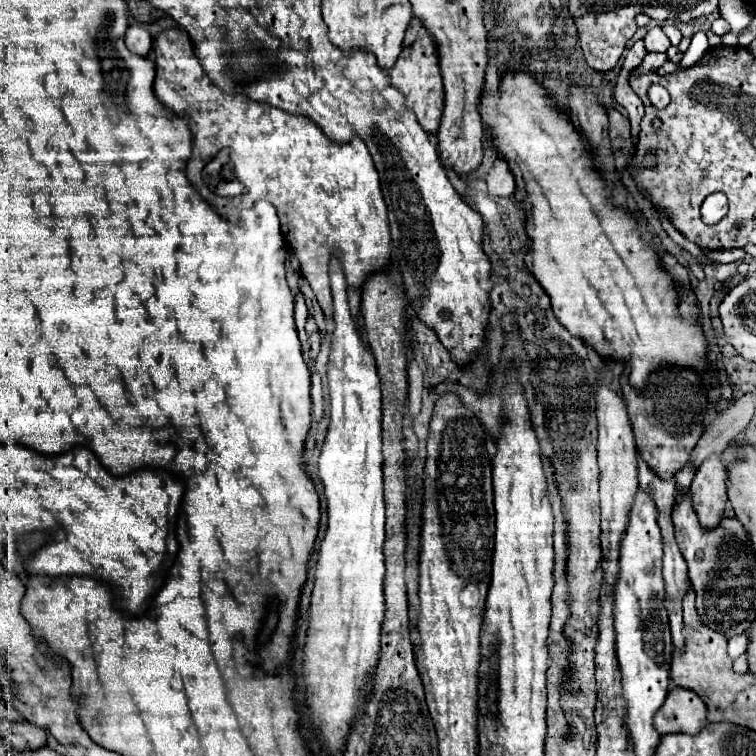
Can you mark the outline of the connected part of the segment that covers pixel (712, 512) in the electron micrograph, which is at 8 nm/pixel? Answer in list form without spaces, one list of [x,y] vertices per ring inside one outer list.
[[[717,453],[699,465],[689,491],[701,525],[715,527],[721,521],[727,503],[727,469],[721,465]]]

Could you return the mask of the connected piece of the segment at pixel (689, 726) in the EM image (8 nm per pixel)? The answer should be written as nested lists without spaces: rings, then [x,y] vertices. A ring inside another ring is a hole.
[[[669,685],[669,695],[659,713],[655,715],[655,729],[661,735],[667,733],[687,733],[697,735],[707,727],[707,707],[689,689]]]

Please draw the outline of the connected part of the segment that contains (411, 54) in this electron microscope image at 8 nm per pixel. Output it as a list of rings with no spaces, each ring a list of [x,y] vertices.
[[[421,35],[413,41],[411,47],[405,47],[397,59],[397,63],[389,69],[391,85],[401,89],[405,95],[407,107],[417,115],[417,121],[427,133],[435,133],[439,127],[439,119],[443,113],[443,79],[439,69],[439,53],[437,43],[431,35]]]

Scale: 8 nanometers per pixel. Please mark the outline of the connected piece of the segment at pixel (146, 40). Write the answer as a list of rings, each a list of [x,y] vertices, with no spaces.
[[[133,23],[129,29],[127,29],[127,35],[125,35],[125,45],[131,53],[135,55],[141,55],[141,57],[147,57],[149,51],[151,51],[151,35],[147,29],[143,29],[141,25]]]

